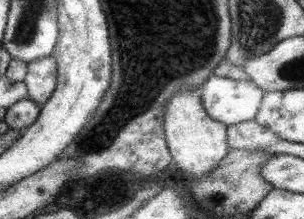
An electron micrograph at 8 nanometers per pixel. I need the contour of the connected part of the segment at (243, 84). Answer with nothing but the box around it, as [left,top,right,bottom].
[198,75,264,127]

